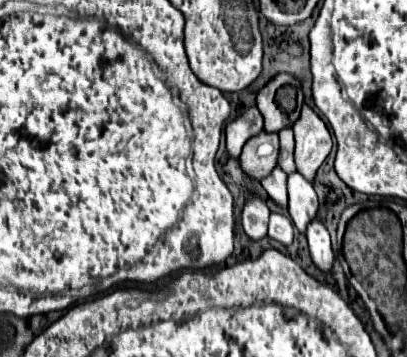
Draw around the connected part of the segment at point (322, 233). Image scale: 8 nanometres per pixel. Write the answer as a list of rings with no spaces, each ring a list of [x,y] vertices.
[[[315,218],[315,222],[309,222],[307,226],[307,240],[309,240],[309,250],[315,266],[323,272],[331,270],[333,266],[333,250],[331,250],[331,238],[325,228],[325,224]]]

